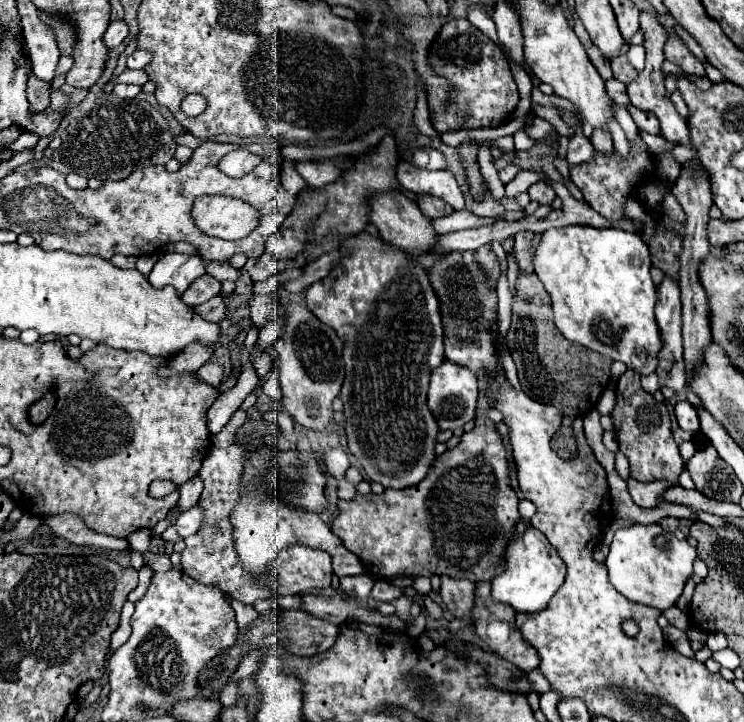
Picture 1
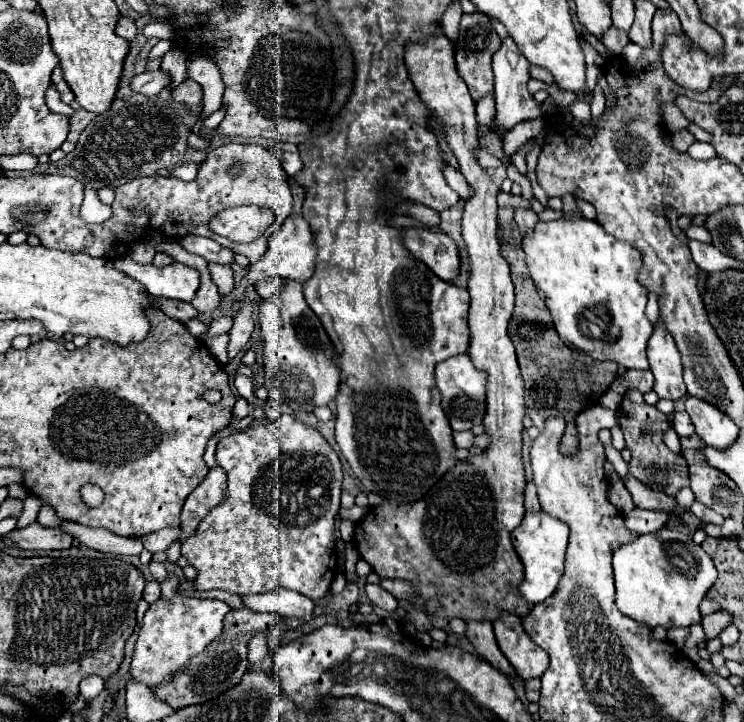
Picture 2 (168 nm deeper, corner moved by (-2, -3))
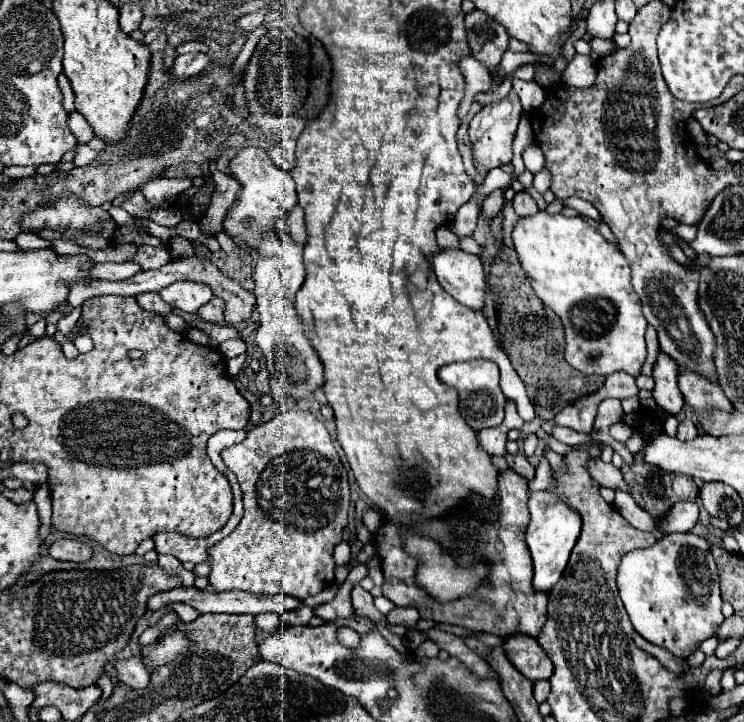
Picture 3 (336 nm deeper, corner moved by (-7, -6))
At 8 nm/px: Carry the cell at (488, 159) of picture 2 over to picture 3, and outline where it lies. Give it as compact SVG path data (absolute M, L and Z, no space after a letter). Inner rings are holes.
M463 58L461 72L465 76L467 88L465 88L465 100L461 102L461 108L459 108L459 116L465 118L471 102L473 102L473 96L479 92L487 92L493 86L493 78L491 78L489 70L475 58Z

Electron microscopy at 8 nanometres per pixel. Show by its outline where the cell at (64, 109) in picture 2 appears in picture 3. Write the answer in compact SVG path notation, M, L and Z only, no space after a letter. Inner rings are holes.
M73 112L69 116L69 128L71 128L71 132L73 132L73 136L77 138L79 144L89 144L93 140L93 136L95 136L91 126L87 124L87 120L81 118L81 114L77 114L77 112Z

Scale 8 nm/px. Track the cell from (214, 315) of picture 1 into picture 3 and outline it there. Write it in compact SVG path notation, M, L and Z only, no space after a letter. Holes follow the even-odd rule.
M145 292L145 294L139 294L135 296L135 300L141 304L141 308L145 310L151 310L151 312L157 312L157 314L169 314L173 308L169 308L167 302L161 300L161 296L157 292Z

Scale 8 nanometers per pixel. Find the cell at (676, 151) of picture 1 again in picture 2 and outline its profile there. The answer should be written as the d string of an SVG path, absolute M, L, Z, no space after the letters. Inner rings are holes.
M696 141L694 145L690 145L688 155L690 155L692 159L712 159L712 157L716 157L716 151L714 151L714 147L712 147L710 143L700 143L700 141Z

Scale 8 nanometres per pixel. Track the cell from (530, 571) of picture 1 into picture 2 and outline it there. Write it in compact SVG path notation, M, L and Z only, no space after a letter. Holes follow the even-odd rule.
M544 511L526 513L522 525L512 531L512 545L524 565L524 579L520 585L516 585L518 595L530 605L546 601L556 591L558 581L564 575L564 555L566 555L566 545L568 545L566 523L552 519Z

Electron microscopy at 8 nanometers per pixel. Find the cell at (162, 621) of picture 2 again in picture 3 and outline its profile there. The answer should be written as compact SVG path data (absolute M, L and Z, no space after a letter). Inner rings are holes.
M173 632L171 636L159 638L155 644L145 646L141 656L145 662L145 668L151 672L157 666L163 666L165 662L171 662L171 658L175 658L177 654L189 650L189 642L185 638L185 634L181 632Z

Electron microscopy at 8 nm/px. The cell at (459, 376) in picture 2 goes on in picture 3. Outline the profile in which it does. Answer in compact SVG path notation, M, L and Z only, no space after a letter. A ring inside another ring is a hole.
M465 360L465 362L457 362L457 364L447 364L447 366L439 368L439 378L459 392L461 414L471 428L483 430L483 428L499 426L503 422L503 406L505 406L507 398L503 396L503 392L499 388L499 368L495 362Z

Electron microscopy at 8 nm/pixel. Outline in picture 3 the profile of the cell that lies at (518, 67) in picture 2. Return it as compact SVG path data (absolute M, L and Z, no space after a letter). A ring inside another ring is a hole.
M513 90L507 98L481 108L481 112L477 112L473 116L473 120L469 124L469 138L471 138L473 162L475 162L475 168L479 174L487 174L489 170L511 162L511 158L513 158L513 146L511 144L513 144L513 138L517 132L521 112L523 112L521 102Z

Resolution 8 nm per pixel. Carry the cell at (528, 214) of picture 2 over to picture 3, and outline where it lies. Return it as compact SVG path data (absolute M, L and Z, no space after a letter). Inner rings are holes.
M525 190L515 194L515 198L513 198L513 206L515 206L515 212L517 212L519 216L529 216L529 214L537 214L537 212L539 212L535 200L533 200Z

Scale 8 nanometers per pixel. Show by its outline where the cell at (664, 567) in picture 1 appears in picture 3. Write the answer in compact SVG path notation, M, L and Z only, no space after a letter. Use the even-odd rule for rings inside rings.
M691 532L665 534L655 546L629 552L621 560L617 586L633 628L647 642L669 650L677 658L687 658L695 652L703 640L717 634L725 620L709 542Z

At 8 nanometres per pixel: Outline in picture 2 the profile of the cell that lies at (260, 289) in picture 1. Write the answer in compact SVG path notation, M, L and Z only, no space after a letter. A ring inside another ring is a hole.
M256 299L252 301L244 301L244 309L240 309L234 317L234 327L230 329L230 345L228 345L228 357L234 359L238 355L238 351L248 343L252 331L254 331L254 319L252 319L252 311L254 311Z

